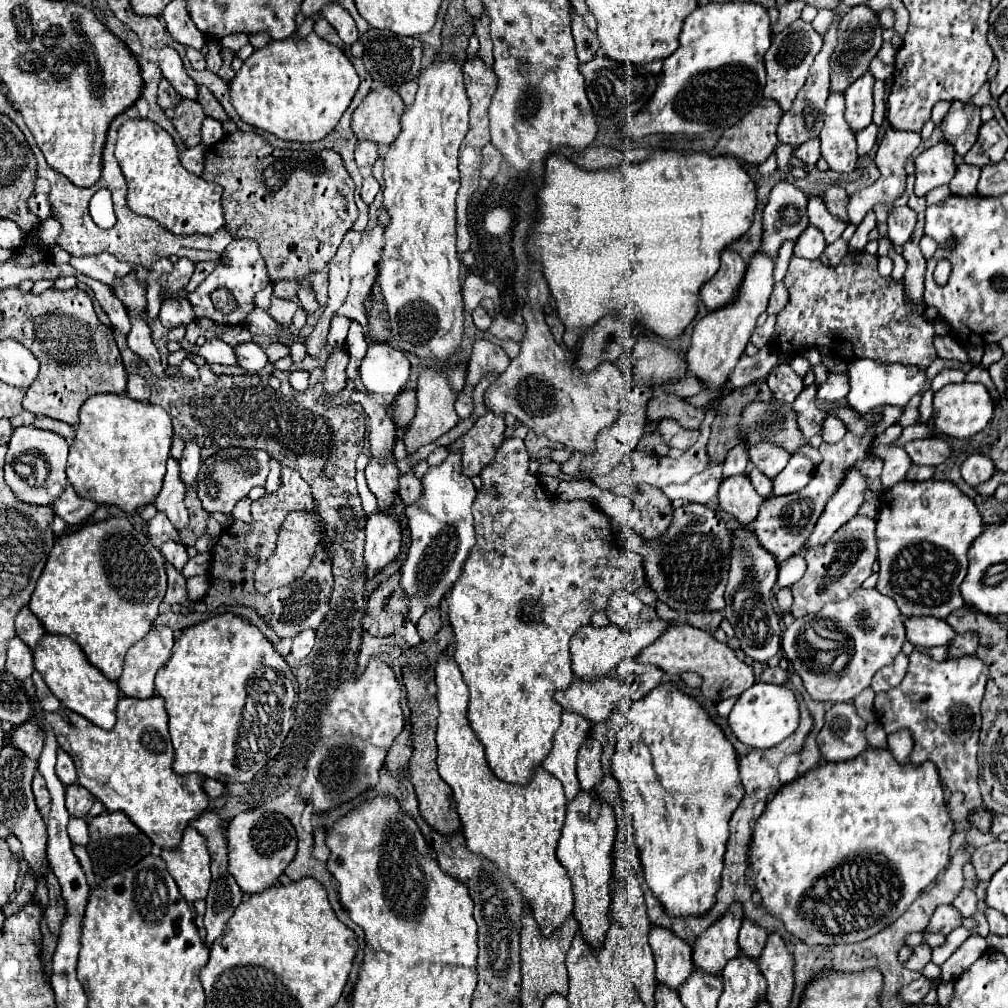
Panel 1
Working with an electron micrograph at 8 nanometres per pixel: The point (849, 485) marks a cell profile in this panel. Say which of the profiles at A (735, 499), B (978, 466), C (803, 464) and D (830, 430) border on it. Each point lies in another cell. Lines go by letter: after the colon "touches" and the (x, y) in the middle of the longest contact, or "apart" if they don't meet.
A: apart
B: apart
C: apart
D: apart

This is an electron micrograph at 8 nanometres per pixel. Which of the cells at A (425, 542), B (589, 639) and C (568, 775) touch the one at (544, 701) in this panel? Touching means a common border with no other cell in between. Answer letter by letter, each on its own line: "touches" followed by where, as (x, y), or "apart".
A: touches (472, 545)
B: touches (569, 648)
C: touches (553, 739)

